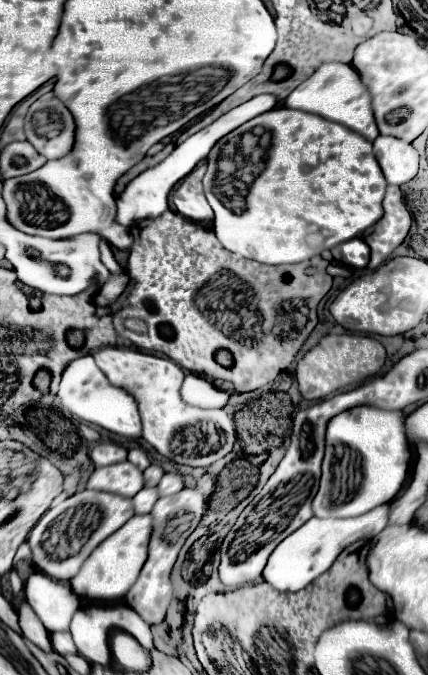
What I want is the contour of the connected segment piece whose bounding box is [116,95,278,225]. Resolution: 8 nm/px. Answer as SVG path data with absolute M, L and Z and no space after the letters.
M258 95L258 97L250 99L250 101L234 107L232 111L228 111L226 115L222 115L220 119L216 119L214 123L210 123L208 127L204 127L202 131L198 131L198 133L194 133L192 137L188 137L188 139L186 139L182 145L178 145L162 163L158 163L156 167L146 169L144 173L140 173L134 181L128 183L126 191L124 191L124 193L118 197L118 201L116 201L116 203L118 203L118 223L122 223L122 225L132 225L132 223L138 223L138 221L142 221L142 219L146 219L146 217L148 217L148 219L150 219L150 217L160 217L160 215L166 211L166 207L168 207L166 197L170 195L170 191L172 191L172 187L176 185L176 181L180 181L182 177L186 177L186 175L196 167L198 161L206 159L206 155L210 153L210 149L214 147L214 143L216 143L220 137L228 135L230 131L234 131L234 129L240 127L242 123L246 123L246 121L250 121L250 119L254 119L254 117L258 117L258 115L270 111L270 109L274 109L276 103L278 103L278 99L276 99L274 95Z

